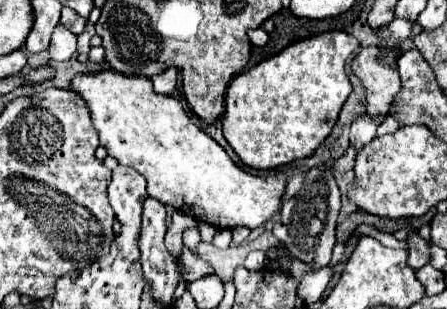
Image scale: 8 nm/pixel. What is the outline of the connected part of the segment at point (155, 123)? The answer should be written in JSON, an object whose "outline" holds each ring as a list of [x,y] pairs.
{"outline":[[[103,70],[99,74],[81,74],[73,80],[75,94],[79,94],[89,110],[93,124],[99,132],[101,146],[107,148],[109,156],[115,156],[119,164],[135,168],[141,176],[147,180],[147,194],[163,204],[173,206],[175,210],[183,210],[193,218],[199,218],[207,224],[213,224],[215,228],[235,228],[235,226],[247,226],[247,228],[259,228],[269,218],[273,218],[281,208],[281,196],[287,186],[287,178],[283,174],[275,176],[253,176],[245,170],[241,170],[233,160],[227,156],[227,152],[203,130],[197,128],[195,122],[189,120],[187,112],[179,104],[179,100],[157,94],[153,90],[153,84],[145,76],[121,76],[119,72]]]}

